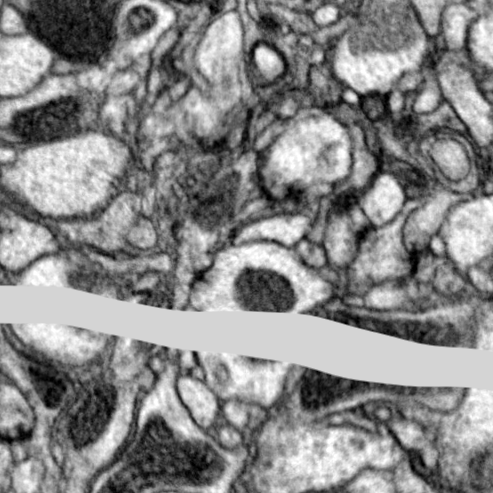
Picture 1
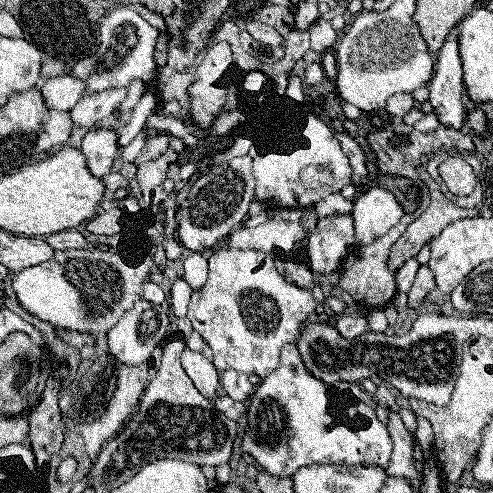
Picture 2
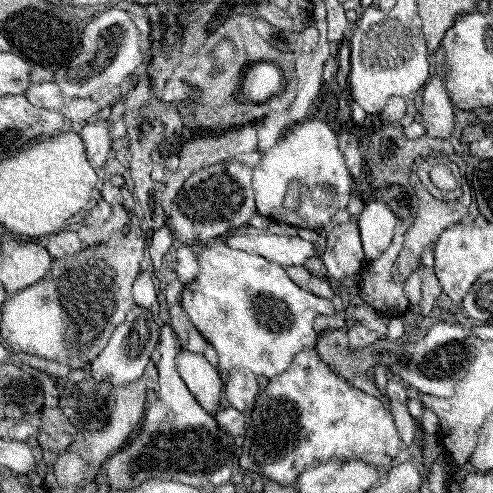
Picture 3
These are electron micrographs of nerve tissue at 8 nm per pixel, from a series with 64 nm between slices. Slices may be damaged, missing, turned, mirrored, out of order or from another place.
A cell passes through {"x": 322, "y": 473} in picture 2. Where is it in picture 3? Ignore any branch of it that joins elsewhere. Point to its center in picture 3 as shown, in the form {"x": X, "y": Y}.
{"x": 331, "y": 483}

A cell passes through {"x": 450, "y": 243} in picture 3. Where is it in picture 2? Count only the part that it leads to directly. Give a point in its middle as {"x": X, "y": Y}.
{"x": 464, "y": 246}

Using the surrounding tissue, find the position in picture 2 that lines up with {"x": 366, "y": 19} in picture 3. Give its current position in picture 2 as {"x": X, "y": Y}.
{"x": 355, "y": 25}

